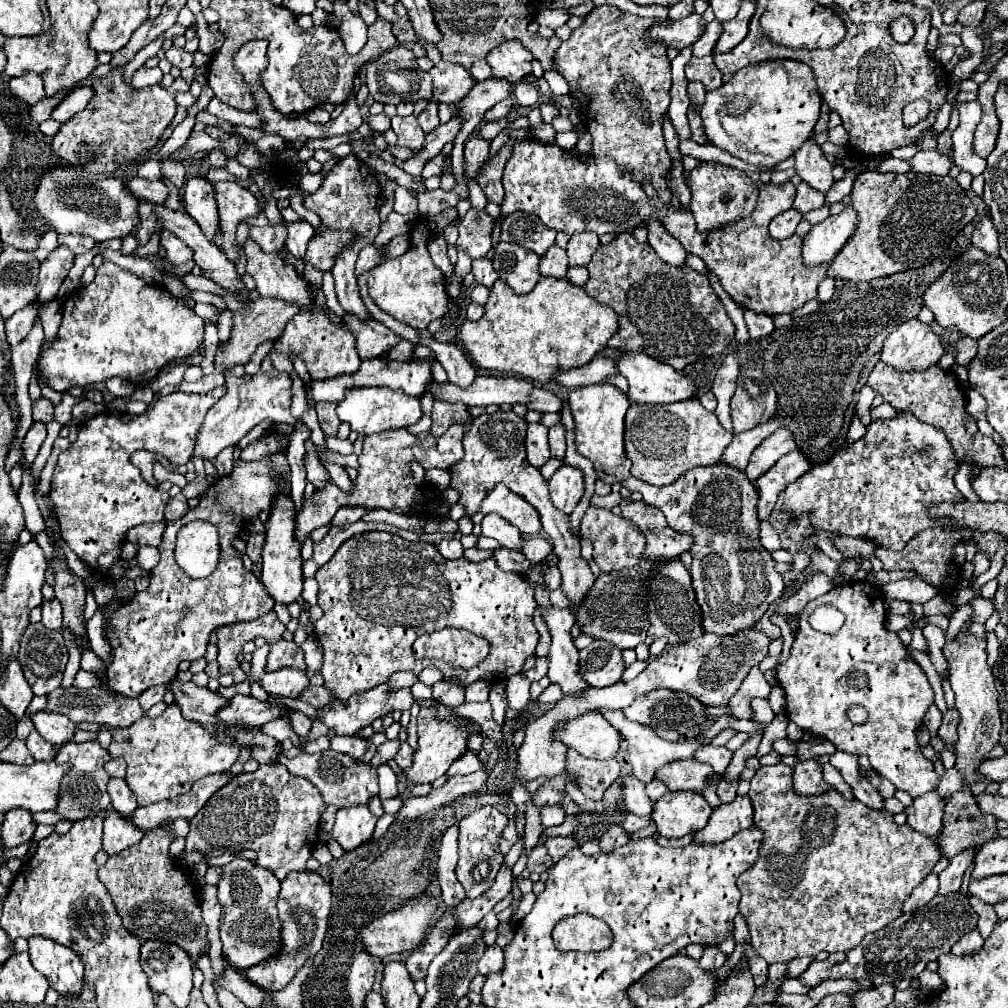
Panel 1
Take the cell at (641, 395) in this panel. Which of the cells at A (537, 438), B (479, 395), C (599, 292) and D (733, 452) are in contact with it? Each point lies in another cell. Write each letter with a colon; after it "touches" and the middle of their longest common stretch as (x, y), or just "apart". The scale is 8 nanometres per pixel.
A: apart
B: apart
C: touches (653, 358)
D: apart

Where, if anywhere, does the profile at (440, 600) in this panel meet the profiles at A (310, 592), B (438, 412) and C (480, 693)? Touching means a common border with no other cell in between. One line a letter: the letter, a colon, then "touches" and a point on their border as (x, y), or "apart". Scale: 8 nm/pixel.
A: touches (318, 589)
B: apart
C: touches (478, 680)

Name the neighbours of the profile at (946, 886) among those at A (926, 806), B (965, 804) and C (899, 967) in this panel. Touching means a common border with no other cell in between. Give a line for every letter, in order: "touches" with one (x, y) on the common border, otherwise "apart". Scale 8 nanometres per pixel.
A: apart
B: touches (963, 850)
C: touches (947, 893)

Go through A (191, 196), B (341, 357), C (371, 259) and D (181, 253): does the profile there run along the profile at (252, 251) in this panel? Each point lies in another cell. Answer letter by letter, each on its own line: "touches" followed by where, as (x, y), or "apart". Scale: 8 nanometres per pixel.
A: apart
B: touches (306, 310)
C: apart
D: apart

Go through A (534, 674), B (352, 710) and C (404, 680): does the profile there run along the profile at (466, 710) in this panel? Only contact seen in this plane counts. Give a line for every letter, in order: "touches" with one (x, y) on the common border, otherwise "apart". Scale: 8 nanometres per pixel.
A: apart
B: apart
C: apart

